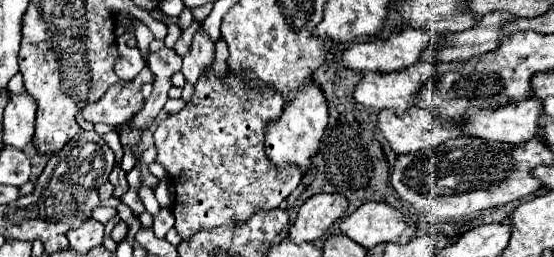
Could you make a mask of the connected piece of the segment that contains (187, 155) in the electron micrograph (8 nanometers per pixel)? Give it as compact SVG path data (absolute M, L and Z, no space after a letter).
M209 67L195 83L195 91L191 101L177 113L169 115L153 133L155 147L159 151L157 163L163 165L169 181L175 189L175 229L179 231L181 239L189 239L199 229L211 229L219 225L241 225L253 213L261 209L275 209L279 203L299 185L303 173L297 165L287 165L285 169L277 169L265 157L265 125L271 119L277 119L283 109L283 99L277 89L269 89L269 85L261 85L261 81L253 81L249 71L227 71L227 75L217 77L215 71Z

